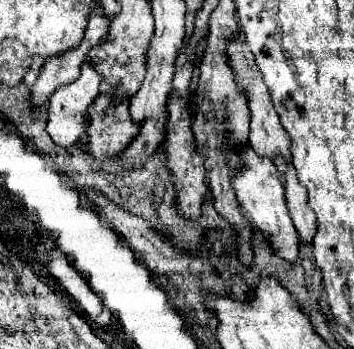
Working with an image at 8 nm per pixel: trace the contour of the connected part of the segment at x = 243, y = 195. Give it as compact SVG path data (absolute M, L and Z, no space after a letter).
M251 147L241 149L241 159L245 163L243 169L237 171L233 177L233 187L237 191L237 201L243 211L243 215L267 237L269 247L287 263L297 261L299 253L299 235L295 231L295 225L289 217L289 211L285 207L285 189L277 177L277 167L271 159L261 159Z

